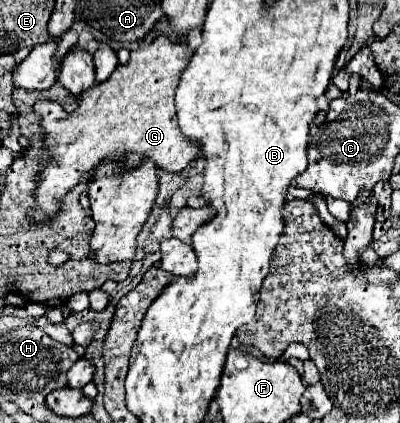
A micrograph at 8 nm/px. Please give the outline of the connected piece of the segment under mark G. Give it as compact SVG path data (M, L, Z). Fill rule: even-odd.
M159 35L153 43L137 41L127 47L131 49L127 65L117 65L107 81L85 91L73 113L65 113L65 109L55 101L35 103L33 109L41 115L45 143L53 155L53 161L47 163L45 171L39 175L39 187L35 191L37 205L31 215L37 223L53 217L59 211L59 199L79 181L91 179L95 167L113 151L131 151L125 159L127 167L149 157L159 169L171 173L183 171L199 155L199 145L181 133L173 103L179 75L193 49L185 41L171 41L167 35Z

